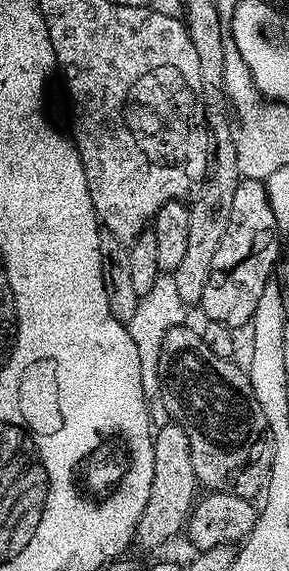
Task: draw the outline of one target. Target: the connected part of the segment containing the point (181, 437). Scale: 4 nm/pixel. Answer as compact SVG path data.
M174 422L159 427L154 439L153 486L150 487L149 502L135 527L134 543L153 550L167 543L171 537L184 529L195 504L195 490L199 488L196 472L193 470L192 454L189 450L188 436L182 427Z

